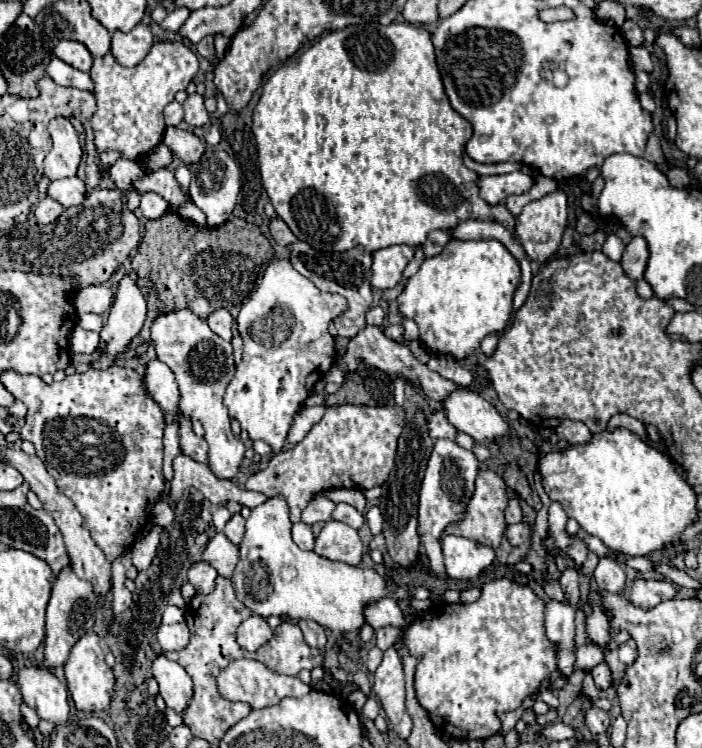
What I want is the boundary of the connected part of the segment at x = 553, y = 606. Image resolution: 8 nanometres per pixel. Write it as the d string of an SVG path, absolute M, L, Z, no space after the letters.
M546 602L546 636L557 646L557 668L563 676L574 672L574 614L574 606L566 602Z

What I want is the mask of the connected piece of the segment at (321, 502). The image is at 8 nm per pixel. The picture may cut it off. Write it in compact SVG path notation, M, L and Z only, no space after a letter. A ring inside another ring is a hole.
M318 494L302 512L302 522L316 524L316 522L328 522L334 510L334 502L328 500L324 494Z

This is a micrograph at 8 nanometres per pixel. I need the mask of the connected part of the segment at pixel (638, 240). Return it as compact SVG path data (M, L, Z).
M634 236L632 242L624 250L624 256L622 256L620 264L628 272L628 276L638 282L638 280L644 278L648 258L650 258L650 252L648 252L646 238L644 236Z

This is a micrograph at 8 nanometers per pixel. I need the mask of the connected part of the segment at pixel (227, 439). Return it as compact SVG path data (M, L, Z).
M182 308L170 314L162 314L152 324L152 340L158 354L158 360L168 364L176 374L176 382L180 386L180 412L192 420L200 420L204 426L204 440L210 446L210 470L220 476L232 480L244 460L244 444L230 430L228 408L222 398L228 384L234 378L234 354L232 344L214 334L204 320L200 320L192 310Z

